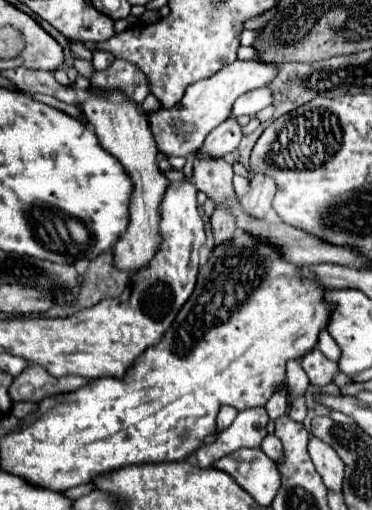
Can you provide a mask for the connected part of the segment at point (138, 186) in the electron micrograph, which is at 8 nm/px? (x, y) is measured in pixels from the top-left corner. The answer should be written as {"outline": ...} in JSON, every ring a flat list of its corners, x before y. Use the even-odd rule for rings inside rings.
{"outline":[[119,91,105,93,103,97,89,93,83,101,83,111,87,115,87,121,95,127,99,143,123,165,129,179,133,181,133,193,129,201,129,225,115,245,117,267,131,273,147,265,147,261,151,261,151,257,155,255,153,251,159,247,159,203,165,189,169,187,169,181,159,173,157,167,157,145,153,141,149,121,145,121,145,111,137,107,139,105,129,101]]}

